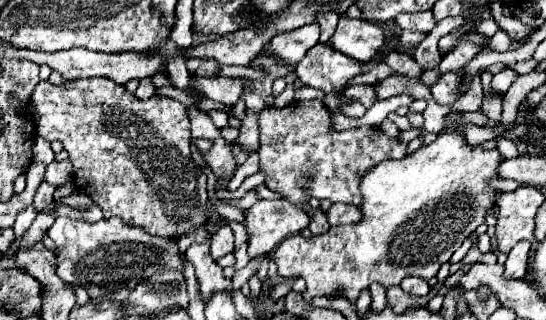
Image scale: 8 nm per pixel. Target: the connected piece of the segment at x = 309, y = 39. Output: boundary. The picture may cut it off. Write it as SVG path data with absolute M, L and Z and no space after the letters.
M307 24L283 34L277 34L269 42L269 52L273 58L277 58L283 64L295 66L309 48L313 48L319 42L319 28L317 24Z

